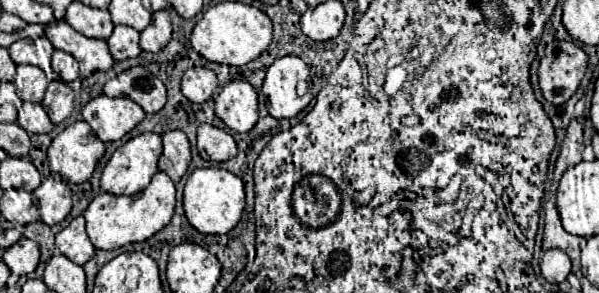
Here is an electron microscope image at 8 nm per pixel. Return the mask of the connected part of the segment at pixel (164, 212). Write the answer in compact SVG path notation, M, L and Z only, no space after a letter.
M156 172L148 188L144 188L134 196L114 196L102 192L90 202L90 206L84 212L88 238L100 250L116 250L132 242L148 240L170 222L174 214L174 204L176 204L176 188L174 182L164 172Z

